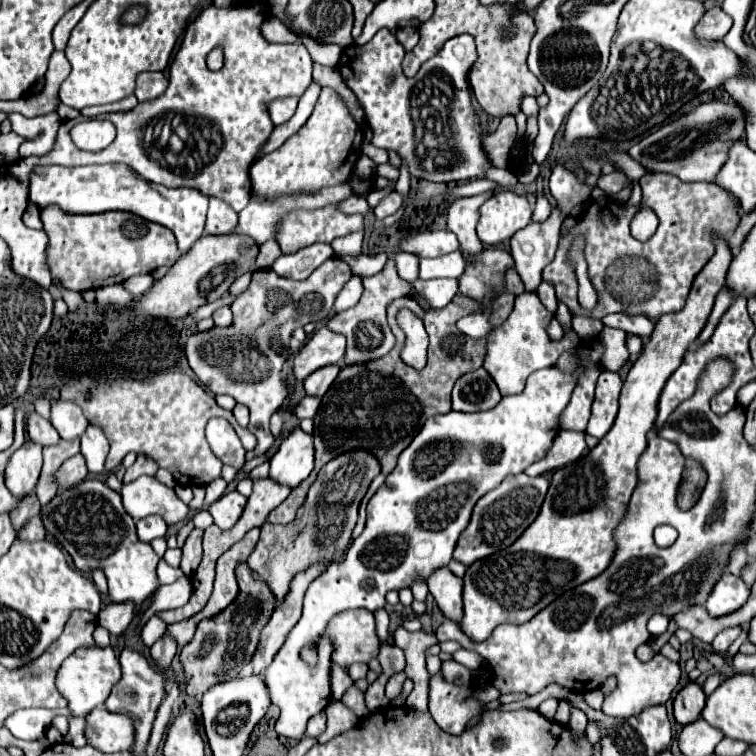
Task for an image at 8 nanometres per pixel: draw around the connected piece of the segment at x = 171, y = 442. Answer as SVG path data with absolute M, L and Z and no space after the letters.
M158 373L152 379L118 379L112 383L92 383L86 379L70 381L62 387L60 399L76 403L90 425L104 431L110 441L110 453L106 469L116 469L126 453L134 451L138 455L148 455L158 467L168 469L176 483L186 485L208 485L222 477L222 461L212 453L204 429L212 417L224 417L239 436L245 450L256 446L257 440L247 428L243 428L232 415L232 411L222 409L216 399L206 393L192 377L184 373Z

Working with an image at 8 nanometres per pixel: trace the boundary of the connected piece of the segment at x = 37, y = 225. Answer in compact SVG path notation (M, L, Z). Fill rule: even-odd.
M32 203L28 205L28 211L24 213L24 223L32 229L42 230L43 224L40 219L40 211L36 211L36 207L32 207Z

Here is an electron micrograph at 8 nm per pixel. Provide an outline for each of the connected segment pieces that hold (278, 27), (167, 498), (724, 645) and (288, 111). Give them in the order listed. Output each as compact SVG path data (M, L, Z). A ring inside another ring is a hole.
M274 16L266 18L262 24L262 34L270 43L295 43L299 37L289 31L282 22Z
M140 477L122 485L122 503L132 519L160 515L166 525L176 525L188 517L188 505L176 497L174 489L156 481L156 477Z
M732 627L728 631L722 631L720 635L716 635L716 639L712 641L712 647L716 653L726 653L726 649L730 647L730 643L740 635L740 627Z
M288 97L288 99L276 99L276 101L272 101L268 105L272 123L274 125L286 123L296 113L296 105L298 105L298 97Z

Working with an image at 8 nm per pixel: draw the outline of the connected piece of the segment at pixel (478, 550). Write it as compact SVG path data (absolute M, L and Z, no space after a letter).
M526 473L508 475L500 483L500 487L486 493L476 503L468 531L464 531L464 535L460 535L460 543L456 545L454 559L464 565L472 565L478 559L490 557L496 551L510 547L530 527L530 523L538 517L548 487L550 487L550 481L542 475L540 477L528 477Z

